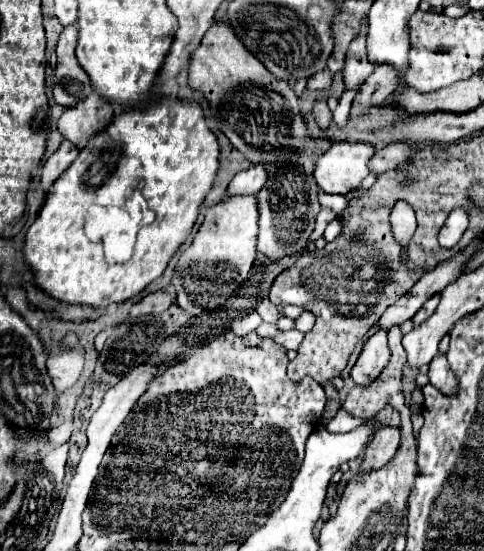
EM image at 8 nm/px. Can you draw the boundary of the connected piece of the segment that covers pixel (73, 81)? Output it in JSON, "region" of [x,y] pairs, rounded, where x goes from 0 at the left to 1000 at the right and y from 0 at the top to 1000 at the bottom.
{"region":[[[138,47],[122,62],[118,76],[118,120],[114,120],[114,142],[110,142],[110,181],[126,192],[155,192],[163,181],[176,181],[192,160],[184,149],[184,138],[163,120],[155,105],[155,83],[159,83],[159,47]]]}

